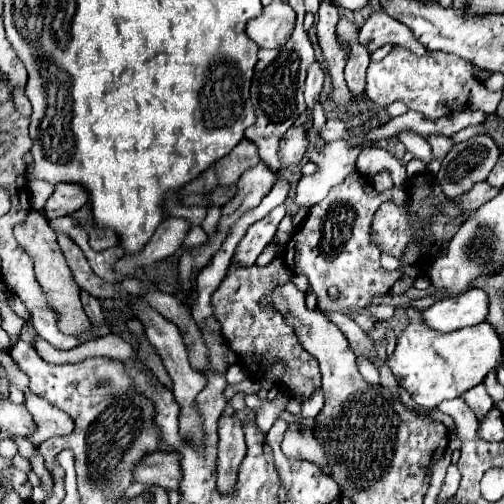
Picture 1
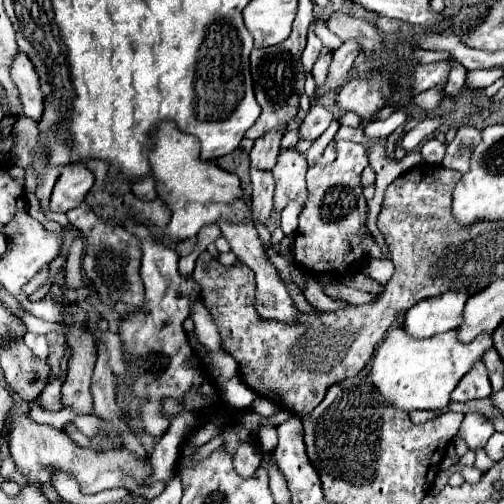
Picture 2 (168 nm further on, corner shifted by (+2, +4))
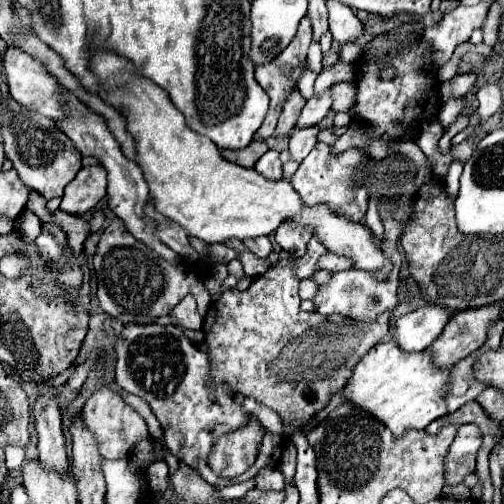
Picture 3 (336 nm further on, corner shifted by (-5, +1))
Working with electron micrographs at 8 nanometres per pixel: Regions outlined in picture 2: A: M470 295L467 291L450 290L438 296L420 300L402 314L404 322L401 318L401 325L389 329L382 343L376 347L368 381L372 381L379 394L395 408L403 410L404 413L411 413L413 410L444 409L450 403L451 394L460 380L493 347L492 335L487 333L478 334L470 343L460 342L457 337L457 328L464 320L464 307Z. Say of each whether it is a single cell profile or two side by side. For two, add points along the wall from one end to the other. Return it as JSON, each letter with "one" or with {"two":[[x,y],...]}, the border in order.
{"A":{"two":[[401,324],[407,333],[414,337],[422,338],[449,329],[456,329]]}}

